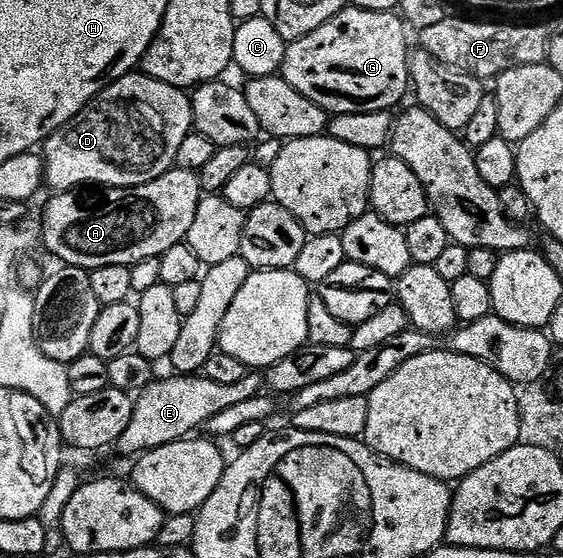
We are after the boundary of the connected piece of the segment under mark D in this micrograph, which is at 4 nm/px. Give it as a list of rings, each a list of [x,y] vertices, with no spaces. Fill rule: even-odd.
[[[134,71],[121,77],[118,81],[112,81],[110,85],[106,85],[92,101],[86,105],[83,111],[79,111],[79,115],[72,117],[66,125],[61,129],[45,138],[43,142],[43,160],[45,163],[45,185],[53,188],[57,193],[67,193],[76,190],[78,187],[85,187],[90,181],[93,187],[108,187],[110,189],[133,189],[136,185],[143,183],[151,183],[155,179],[159,179],[164,173],[169,172],[177,163],[179,155],[179,146],[183,143],[183,139],[187,139],[187,135],[193,129],[193,103],[190,94],[184,89],[176,89],[167,83],[159,83],[159,79],[151,79],[145,73]]]

